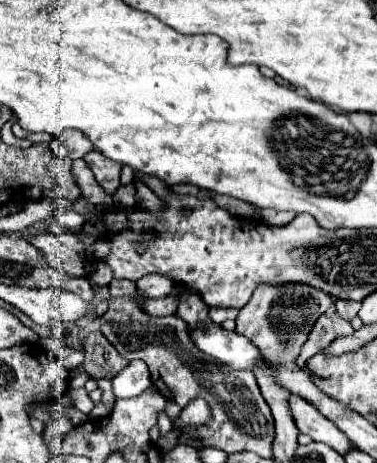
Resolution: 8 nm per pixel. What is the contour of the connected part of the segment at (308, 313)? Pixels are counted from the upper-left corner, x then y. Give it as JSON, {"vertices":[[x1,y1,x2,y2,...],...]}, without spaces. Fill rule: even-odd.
{"vertices":[[286,284,286,286,258,286,252,294,250,302,240,308,240,314,236,318,236,332,252,340,256,348,260,348,260,356,268,360,268,364,284,364,284,368,296,370,296,360,300,356,300,348,308,338,308,332,312,330,312,324,316,324,318,316,326,312,334,304,332,296,304,286,304,284],[292,308,292,314,298,310,298,314,304,316,284,316,284,310]]}

